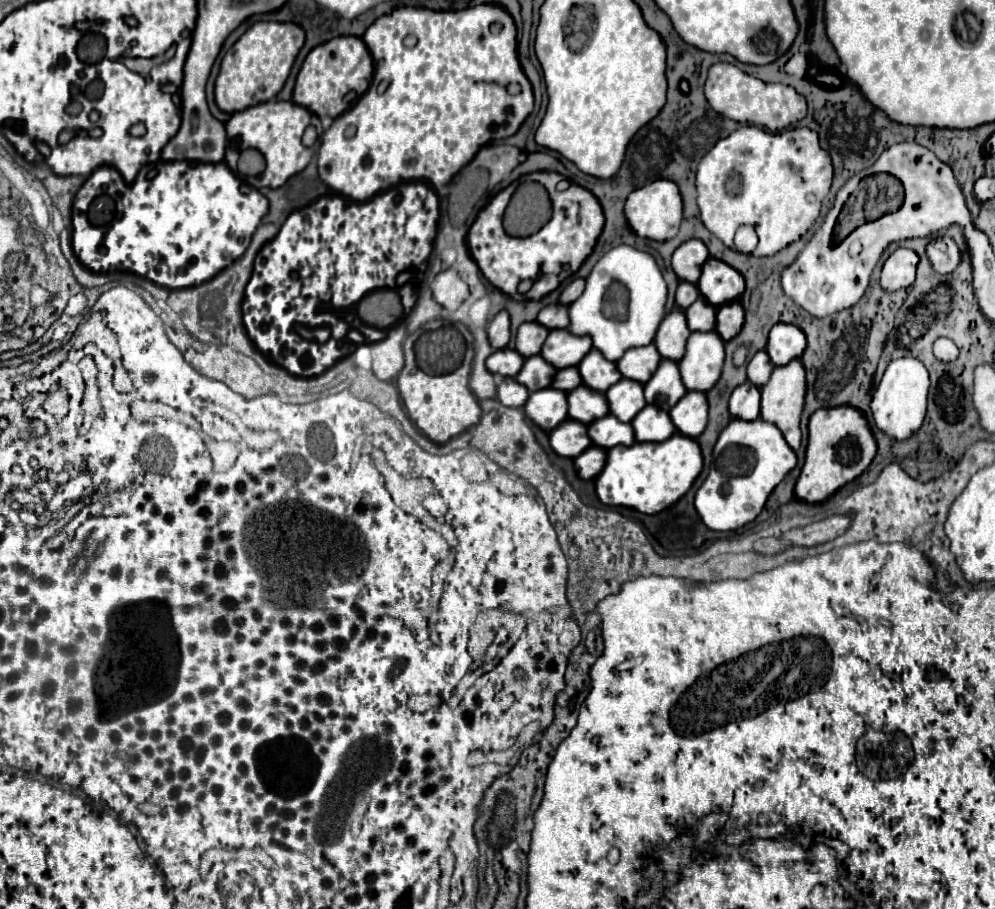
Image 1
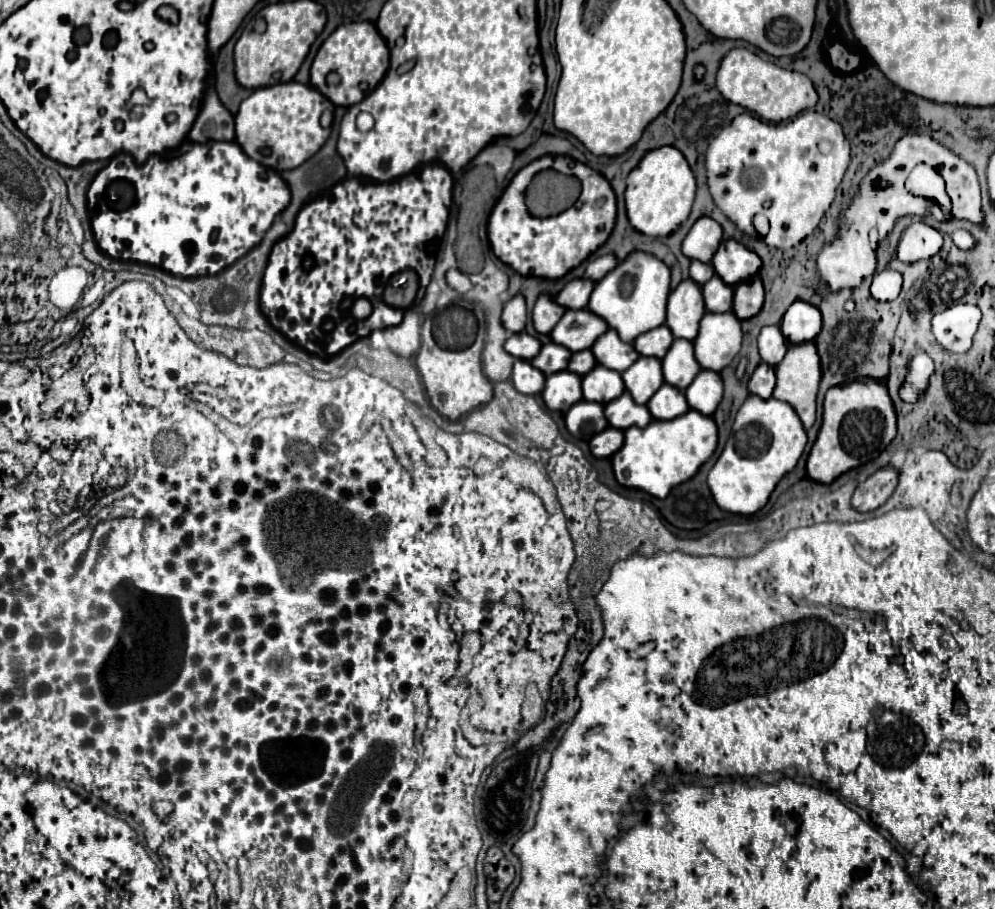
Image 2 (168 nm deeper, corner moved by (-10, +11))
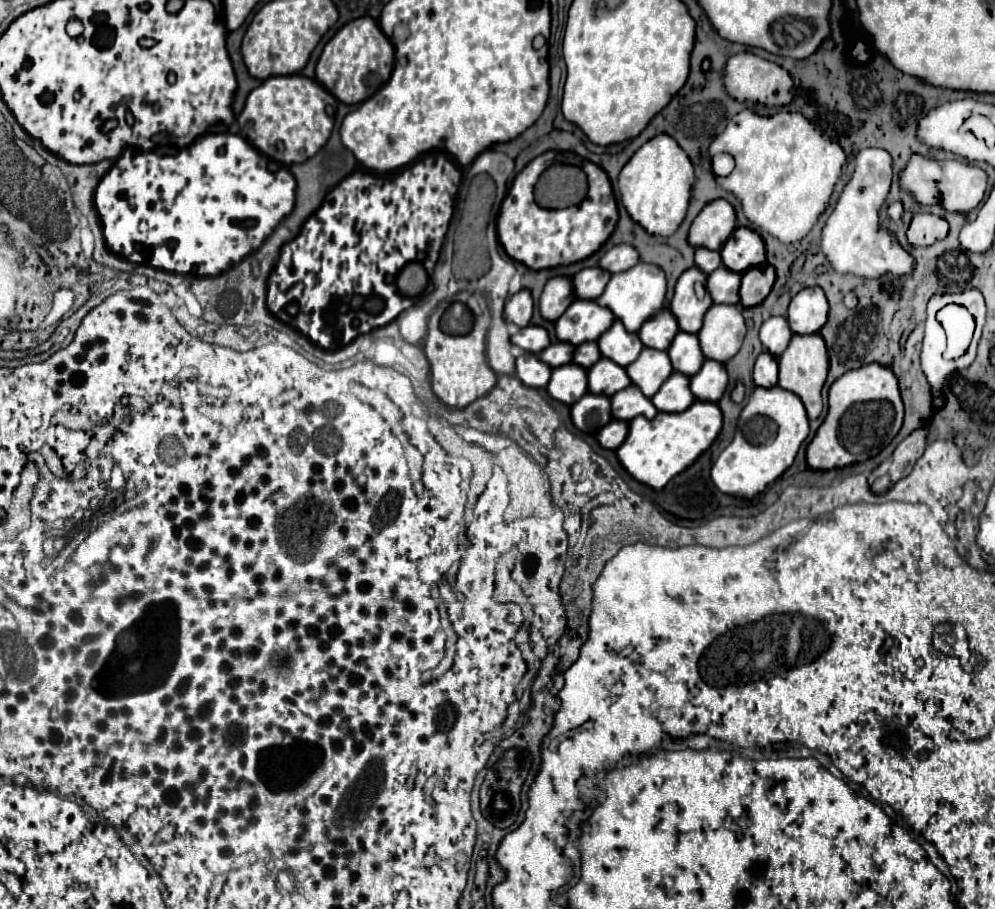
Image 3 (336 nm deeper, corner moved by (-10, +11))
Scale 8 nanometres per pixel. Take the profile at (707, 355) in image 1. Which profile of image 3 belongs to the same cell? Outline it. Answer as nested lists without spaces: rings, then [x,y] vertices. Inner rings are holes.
[[[712,305],[704,315],[698,341],[706,359],[726,363],[740,351],[744,335],[746,325],[738,305]]]

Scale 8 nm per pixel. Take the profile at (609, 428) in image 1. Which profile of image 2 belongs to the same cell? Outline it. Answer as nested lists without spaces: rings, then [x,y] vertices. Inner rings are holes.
[[[628,391],[606,405],[606,419],[616,429],[628,429],[630,425],[646,427],[652,421],[652,417],[648,419],[648,407],[638,405]]]

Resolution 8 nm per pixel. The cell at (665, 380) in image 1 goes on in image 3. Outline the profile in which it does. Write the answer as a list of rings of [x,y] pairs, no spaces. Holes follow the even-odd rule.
[[[678,333],[668,349],[668,357],[672,361],[674,371],[692,377],[694,373],[698,373],[698,369],[702,367],[704,355],[700,351],[698,345],[698,337],[692,333]]]

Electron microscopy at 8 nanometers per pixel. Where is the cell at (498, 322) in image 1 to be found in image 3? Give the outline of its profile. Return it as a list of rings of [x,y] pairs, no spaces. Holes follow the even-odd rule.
[[[522,289],[508,299],[508,303],[504,307],[504,317],[508,323],[514,323],[518,327],[526,327],[530,323],[532,309],[534,309],[534,303],[532,303],[530,291]]]

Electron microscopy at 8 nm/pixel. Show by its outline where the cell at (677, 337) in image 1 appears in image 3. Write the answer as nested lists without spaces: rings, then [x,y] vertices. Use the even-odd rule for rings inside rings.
[[[698,267],[684,271],[676,283],[674,299],[670,303],[670,311],[674,313],[680,331],[686,331],[686,333],[700,331],[702,317],[708,311],[708,307],[712,305],[712,301],[708,301],[708,297],[704,297],[704,299],[696,297],[696,293],[694,293],[696,281],[706,281],[706,275]]]

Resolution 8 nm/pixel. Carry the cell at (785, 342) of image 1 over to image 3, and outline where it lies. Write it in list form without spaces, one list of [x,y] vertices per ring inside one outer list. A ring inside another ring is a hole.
[[[820,287],[802,289],[788,307],[788,323],[792,333],[808,335],[818,333],[826,323],[828,301]]]

